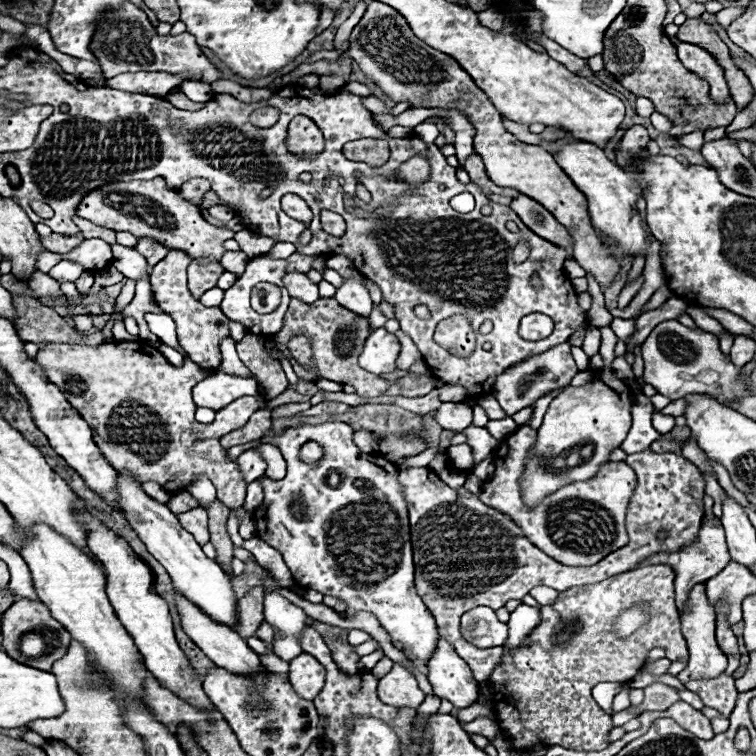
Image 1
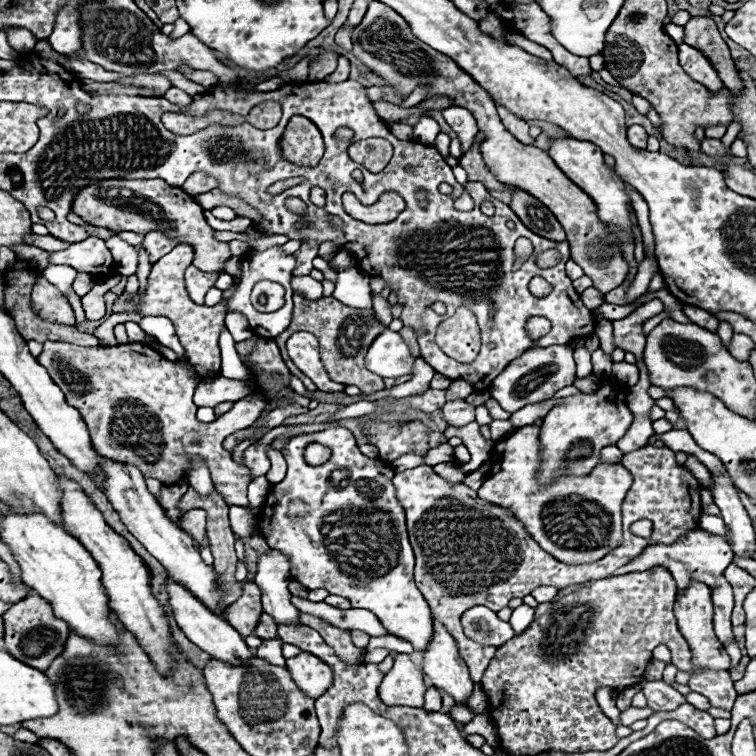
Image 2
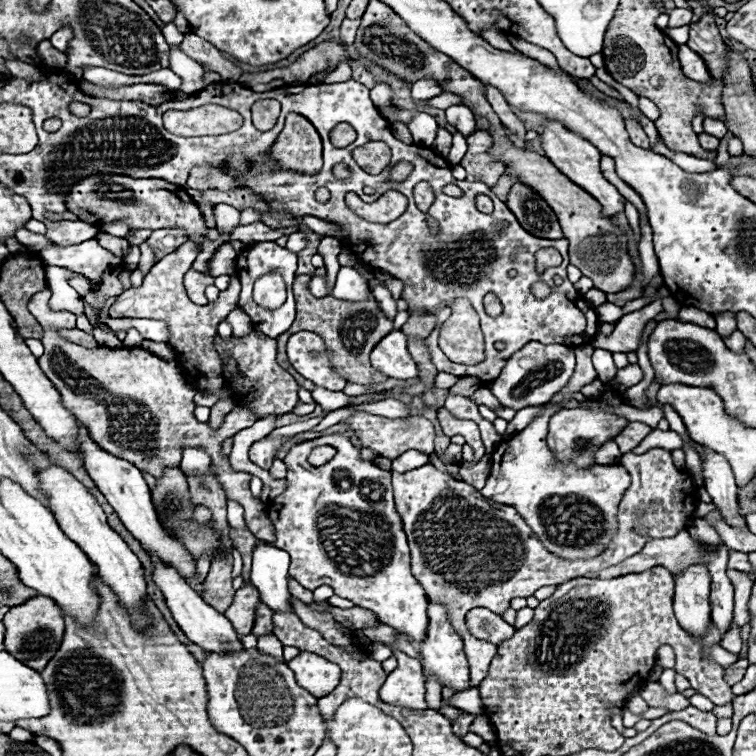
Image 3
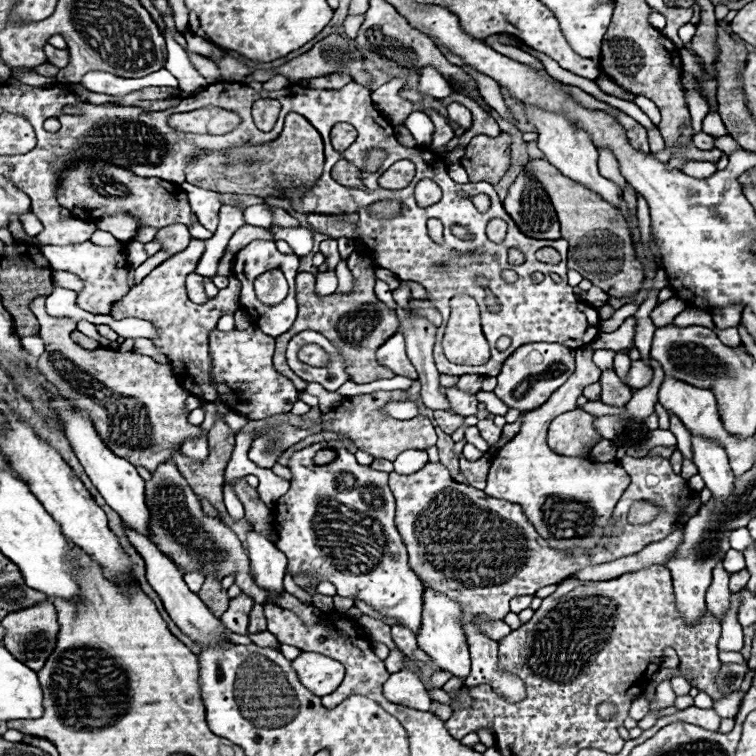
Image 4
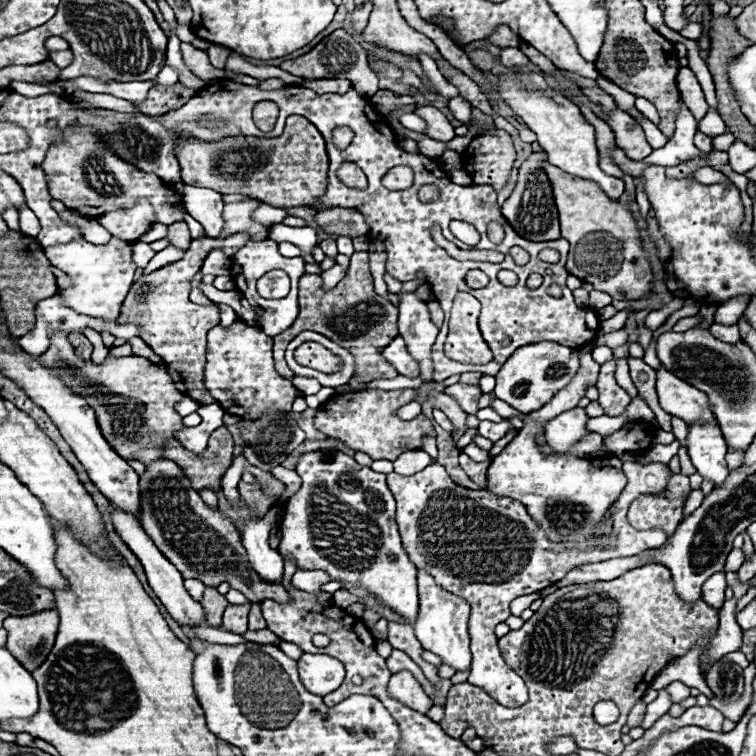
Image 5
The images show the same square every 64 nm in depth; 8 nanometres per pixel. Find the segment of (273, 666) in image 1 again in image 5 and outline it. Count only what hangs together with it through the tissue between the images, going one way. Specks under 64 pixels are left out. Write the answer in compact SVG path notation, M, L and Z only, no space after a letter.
M248 630L244 634L244 638L248 642L256 642L256 644L274 644L274 646L280 644L280 638L276 634L272 634L270 630Z

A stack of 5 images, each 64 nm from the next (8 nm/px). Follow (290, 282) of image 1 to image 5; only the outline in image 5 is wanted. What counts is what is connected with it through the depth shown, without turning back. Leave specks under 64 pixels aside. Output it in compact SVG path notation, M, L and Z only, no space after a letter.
M332 266L330 270L326 270L326 272L322 272L322 278L324 278L324 286L326 288L334 288L344 276L346 276L346 268L342 268L342 266Z

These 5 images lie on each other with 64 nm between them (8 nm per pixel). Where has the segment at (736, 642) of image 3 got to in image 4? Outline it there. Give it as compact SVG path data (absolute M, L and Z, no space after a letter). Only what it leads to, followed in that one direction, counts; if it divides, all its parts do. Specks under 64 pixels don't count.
M734 593L730 597L730 606L724 614L724 622L722 622L722 636L718 640L718 650L720 652L740 652L742 650L742 626L736 620L736 612L738 612L738 604L740 604L741 596Z

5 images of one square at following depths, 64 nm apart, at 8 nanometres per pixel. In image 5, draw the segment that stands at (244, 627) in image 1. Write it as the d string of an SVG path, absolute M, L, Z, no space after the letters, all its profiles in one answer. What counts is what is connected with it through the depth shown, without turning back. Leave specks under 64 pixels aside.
M230 604L222 618L222 630L228 630L234 634L244 634L248 630L248 610L250 610L250 606Z

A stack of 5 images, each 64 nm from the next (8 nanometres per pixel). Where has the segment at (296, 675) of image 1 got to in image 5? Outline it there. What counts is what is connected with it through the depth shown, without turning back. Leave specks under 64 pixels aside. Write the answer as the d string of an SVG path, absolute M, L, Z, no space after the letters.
M302 654L298 660L302 684L320 696L334 692L344 680L344 666L326 654Z

